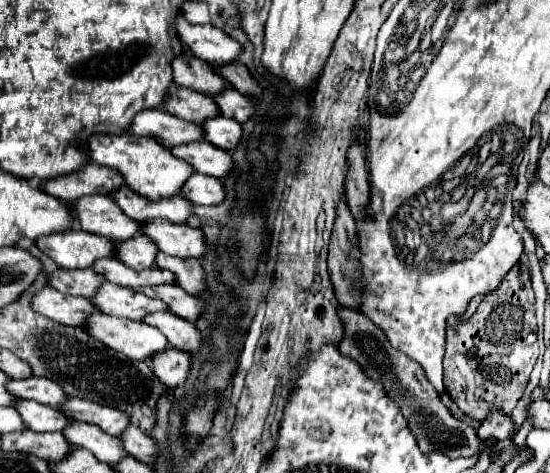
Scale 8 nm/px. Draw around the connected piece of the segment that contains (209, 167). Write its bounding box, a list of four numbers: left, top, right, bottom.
[170,141,234,179]

